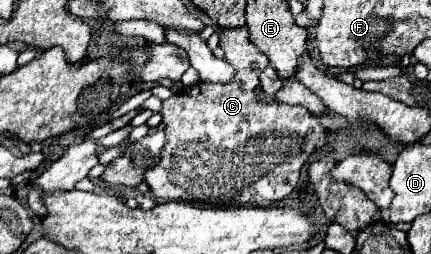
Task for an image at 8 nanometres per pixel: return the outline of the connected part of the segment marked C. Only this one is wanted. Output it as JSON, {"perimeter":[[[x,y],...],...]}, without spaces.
{"perimeter":[[[246,26],[224,30],[220,34],[220,48],[224,50],[224,60],[234,66],[236,74],[226,84],[198,82],[184,88],[162,102],[162,122],[166,132],[164,150],[160,162],[144,174],[152,196],[182,202],[204,202],[210,206],[272,206],[274,202],[286,198],[298,184],[300,170],[308,156],[330,144],[330,132],[324,128],[316,116],[312,116],[304,106],[290,106],[274,100],[274,96],[256,94],[258,76],[268,66],[268,58],[250,40]]]}

